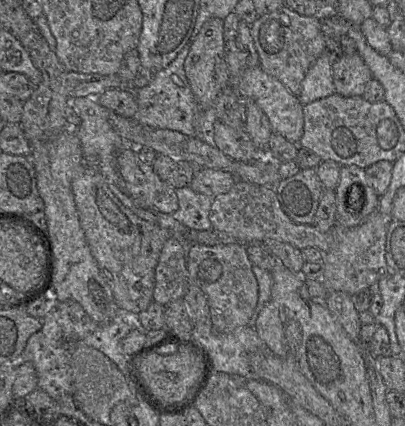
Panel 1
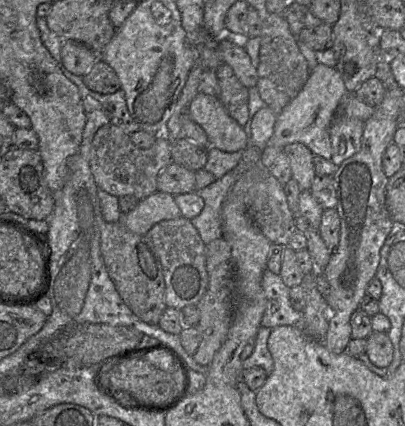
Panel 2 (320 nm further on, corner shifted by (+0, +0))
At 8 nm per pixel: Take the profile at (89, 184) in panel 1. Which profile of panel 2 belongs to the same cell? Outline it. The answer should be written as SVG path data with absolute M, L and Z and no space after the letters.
M105 223L100 234L100 252L123 302L143 322L158 324L166 308L165 281L160 259L145 235L129 231L122 223Z

